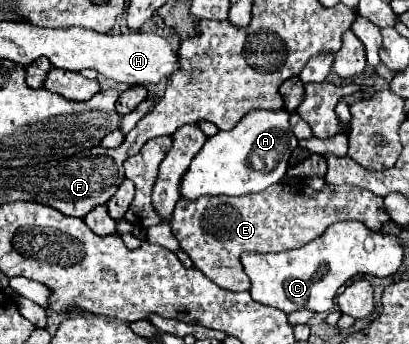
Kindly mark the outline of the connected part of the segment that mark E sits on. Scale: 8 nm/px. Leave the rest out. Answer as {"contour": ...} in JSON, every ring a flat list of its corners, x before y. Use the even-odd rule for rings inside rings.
{"contour":[[275,183,269,185,261,193,249,193,241,197,201,197,201,201,185,201,179,199,175,205,175,213,171,219,173,235,177,237,181,249,191,257,193,265,209,277,213,283,217,283,223,289,229,291,245,291,247,281,241,265,241,255,245,251,249,253,279,253,287,249,297,249,311,239,319,237,331,223,355,219,365,223,373,231,381,231,383,225,389,221,389,213,383,205,383,197,377,197,361,187,351,185,325,185,321,191,313,191,307,185,283,185]]}

